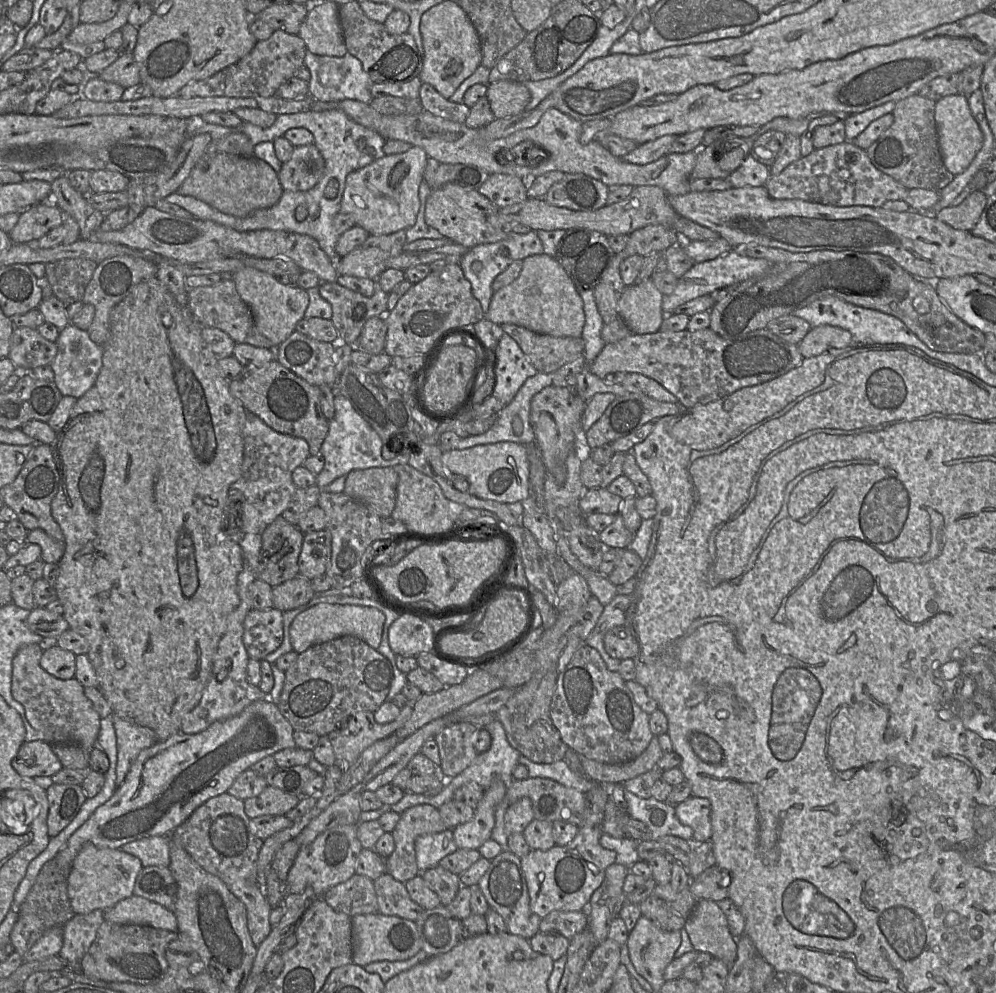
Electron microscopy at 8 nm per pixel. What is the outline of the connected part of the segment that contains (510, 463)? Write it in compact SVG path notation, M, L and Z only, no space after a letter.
M506 441L444 451L442 463L451 474L452 486L461 492L503 504L529 497L530 466L527 447L523 444Z

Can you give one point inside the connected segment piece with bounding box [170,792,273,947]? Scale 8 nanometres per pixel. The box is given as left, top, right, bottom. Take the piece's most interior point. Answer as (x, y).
(217, 835)

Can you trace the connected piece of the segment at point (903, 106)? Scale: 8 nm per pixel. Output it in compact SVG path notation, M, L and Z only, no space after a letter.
M918 94L897 101L892 111L893 123L865 151L873 165L907 189L921 188L939 191L954 175L945 167L938 146L935 123L936 102Z

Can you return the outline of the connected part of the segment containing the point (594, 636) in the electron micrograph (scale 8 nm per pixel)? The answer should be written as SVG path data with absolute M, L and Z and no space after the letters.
M616 594L615 597L604 606L595 627L590 632L584 644L597 650L606 664L608 670L618 672L621 660L612 658L604 648L603 638L605 634L616 626L625 623L626 611L630 605L630 595Z

